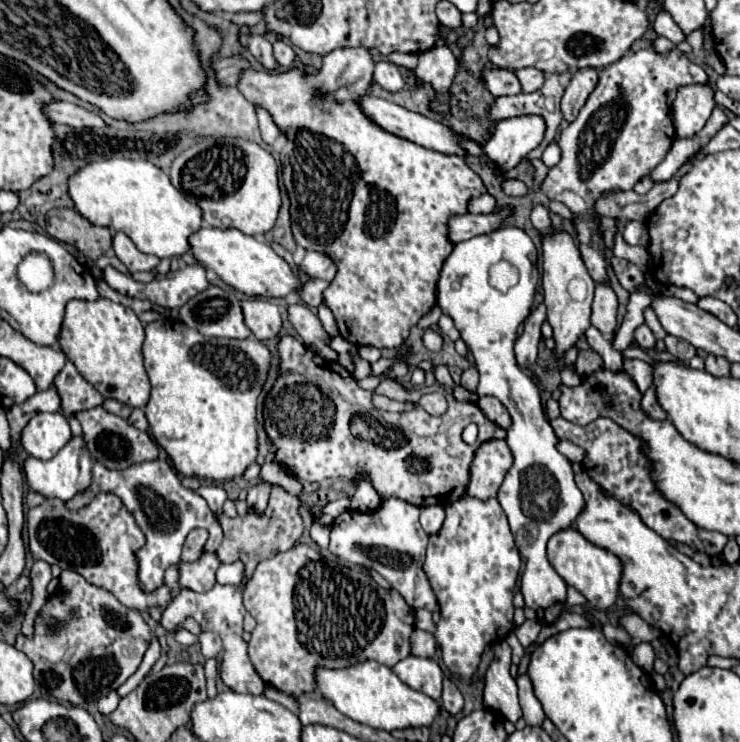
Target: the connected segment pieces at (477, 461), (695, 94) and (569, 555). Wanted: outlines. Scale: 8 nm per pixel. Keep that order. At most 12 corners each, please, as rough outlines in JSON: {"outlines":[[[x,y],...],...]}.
{"outlines":[[[505,440],[483,442],[465,496],[495,498],[513,456]],[[711,86],[679,88],[673,104],[675,134],[695,136],[715,102]],[[575,528],[551,536],[547,558],[565,584],[603,610],[615,602],[619,558]]]}

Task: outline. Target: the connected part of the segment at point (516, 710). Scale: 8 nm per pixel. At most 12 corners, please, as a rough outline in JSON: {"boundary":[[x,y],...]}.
{"boundary":[[495,646],[485,676],[485,706],[517,722],[521,706],[509,674],[511,648]]}

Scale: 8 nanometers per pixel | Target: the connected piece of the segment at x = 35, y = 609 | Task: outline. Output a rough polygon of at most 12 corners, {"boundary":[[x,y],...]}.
{"boundary":[[35,560],[31,578],[32,600],[21,633],[30,639],[35,619],[49,598],[49,564]]}

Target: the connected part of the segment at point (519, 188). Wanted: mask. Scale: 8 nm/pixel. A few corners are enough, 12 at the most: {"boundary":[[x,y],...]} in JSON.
{"boundary":[[519,178],[503,180],[507,196],[527,194],[527,186]]}

